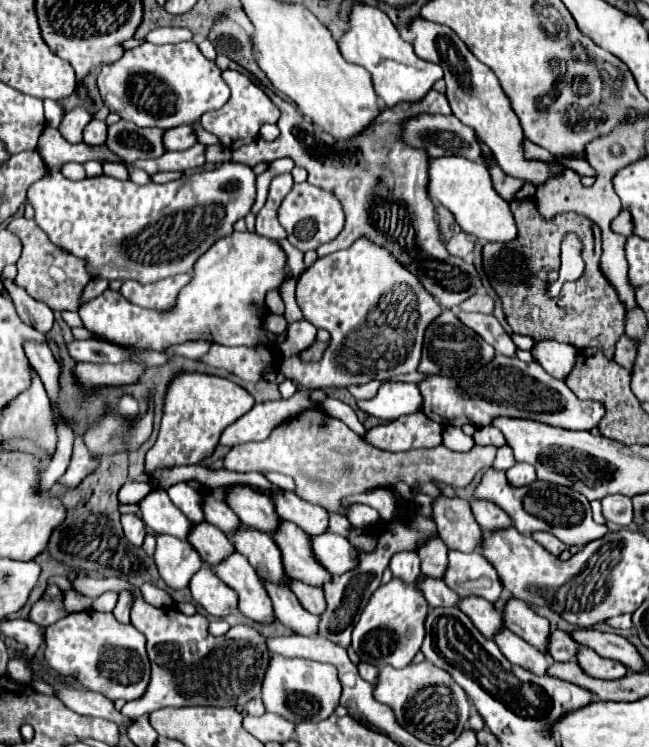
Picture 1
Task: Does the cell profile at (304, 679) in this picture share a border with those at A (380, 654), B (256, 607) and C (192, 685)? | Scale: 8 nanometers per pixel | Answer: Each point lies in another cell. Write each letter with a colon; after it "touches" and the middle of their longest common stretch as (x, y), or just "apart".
A: apart
B: apart
C: touches (264, 674)

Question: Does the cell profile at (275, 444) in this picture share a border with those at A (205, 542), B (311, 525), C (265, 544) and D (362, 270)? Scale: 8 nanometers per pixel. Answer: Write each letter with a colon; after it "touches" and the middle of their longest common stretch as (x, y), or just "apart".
A: apart
B: touches (311, 502)
C: apart
D: touches (273, 428)

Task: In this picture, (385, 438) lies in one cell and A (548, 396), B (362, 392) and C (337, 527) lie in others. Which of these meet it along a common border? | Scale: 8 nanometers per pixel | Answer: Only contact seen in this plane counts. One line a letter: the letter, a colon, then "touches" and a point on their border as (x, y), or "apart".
A: touches (431, 418)
B: apart
C: apart

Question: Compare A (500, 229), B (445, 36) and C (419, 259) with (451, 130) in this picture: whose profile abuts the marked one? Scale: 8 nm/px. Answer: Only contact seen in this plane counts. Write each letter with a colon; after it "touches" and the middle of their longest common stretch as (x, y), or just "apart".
A: touches (457, 155)
B: touches (464, 123)
C: touches (413, 117)

